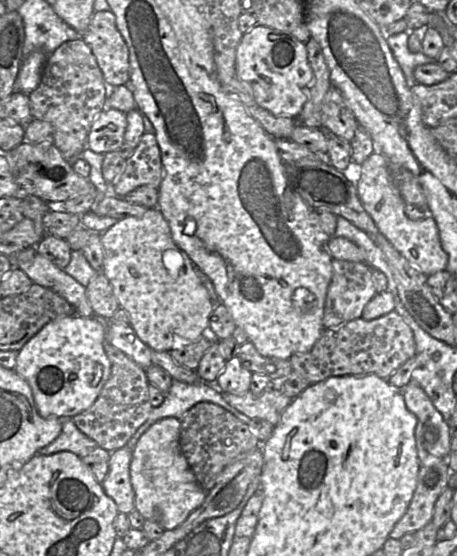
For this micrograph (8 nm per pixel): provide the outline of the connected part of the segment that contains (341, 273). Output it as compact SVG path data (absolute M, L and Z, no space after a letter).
M332 259L332 278L324 306L324 330L360 318L364 307L376 294L372 268L366 263Z

